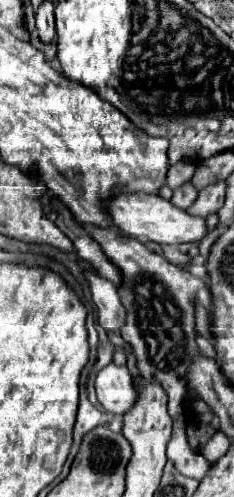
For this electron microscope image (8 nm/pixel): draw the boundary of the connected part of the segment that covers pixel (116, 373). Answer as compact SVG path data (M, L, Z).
M113 362L97 374L95 390L99 404L113 414L125 414L137 398L127 366L117 366Z

